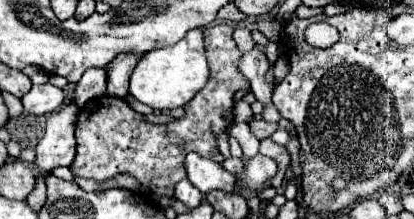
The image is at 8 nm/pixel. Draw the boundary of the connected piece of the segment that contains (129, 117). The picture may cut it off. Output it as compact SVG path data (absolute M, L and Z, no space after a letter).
M217 24L203 30L205 54L211 66L211 78L187 104L183 118L171 124L151 124L143 114L137 114L125 100L99 96L87 102L75 124L77 156L69 166L79 178L91 178L95 182L107 182L117 174L133 176L143 188L155 196L173 198L173 188L185 178L183 158L189 152L197 152L203 158L223 162L223 156L215 144L215 136L225 132L233 122L233 94L249 88L249 80L239 72L241 50L233 42L233 26Z

